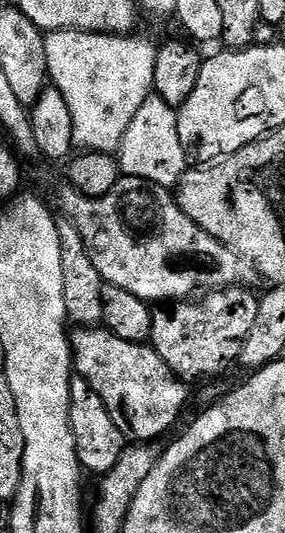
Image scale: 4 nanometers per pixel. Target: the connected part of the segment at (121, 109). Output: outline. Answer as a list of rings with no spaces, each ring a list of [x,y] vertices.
[[[69,31],[70,111],[72,136],[79,151],[114,154],[121,148],[124,134],[136,112],[154,89],[156,46],[146,38],[121,34],[86,34]]]

